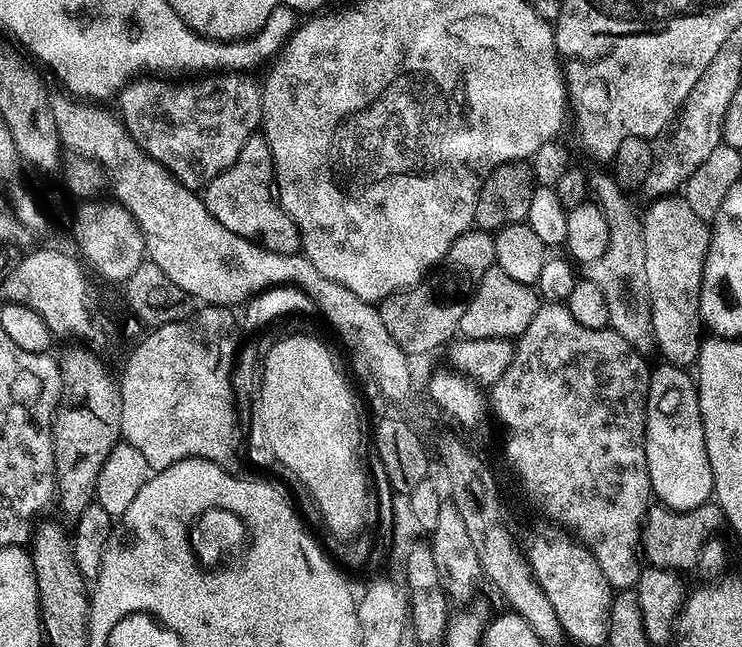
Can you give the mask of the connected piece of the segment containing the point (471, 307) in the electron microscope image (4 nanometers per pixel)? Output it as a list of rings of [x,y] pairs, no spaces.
[[[494,266],[482,274],[476,293],[466,306],[466,314],[462,314],[459,335],[469,340],[502,338],[515,341],[526,330],[526,326],[530,326],[541,303],[541,297],[533,285],[514,282],[506,270]]]

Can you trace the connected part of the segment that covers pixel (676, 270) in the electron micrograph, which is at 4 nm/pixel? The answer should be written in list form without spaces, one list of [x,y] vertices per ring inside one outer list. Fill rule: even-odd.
[[[673,194],[661,196],[647,205],[648,213],[643,213],[642,219],[645,232],[646,248],[646,279],[649,287],[649,301],[652,303],[652,318],[654,326],[655,351],[661,356],[663,363],[673,364],[676,368],[691,369],[700,357],[702,343],[702,321],[700,319],[700,287],[704,273],[704,259],[708,253],[710,239],[709,225],[698,218],[683,195]]]

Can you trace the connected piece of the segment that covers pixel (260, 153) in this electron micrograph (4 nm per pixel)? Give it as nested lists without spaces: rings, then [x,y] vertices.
[[[254,135],[246,146],[242,146],[238,158],[234,158],[234,162],[203,189],[202,199],[208,212],[214,214],[226,230],[234,230],[234,234],[278,254],[297,254],[301,251],[298,226],[290,219],[288,211],[280,207],[274,191],[272,151],[264,135]]]

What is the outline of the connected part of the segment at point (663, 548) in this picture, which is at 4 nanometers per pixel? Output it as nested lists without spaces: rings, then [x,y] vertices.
[[[715,502],[703,504],[689,512],[673,512],[671,508],[665,508],[663,506],[649,507],[648,514],[644,518],[644,527],[642,529],[643,559],[653,568],[671,568],[673,570],[681,570],[680,568],[691,569],[698,558],[700,547],[707,540],[713,539],[719,533],[716,531],[720,527],[723,529],[725,524],[724,511]]]

